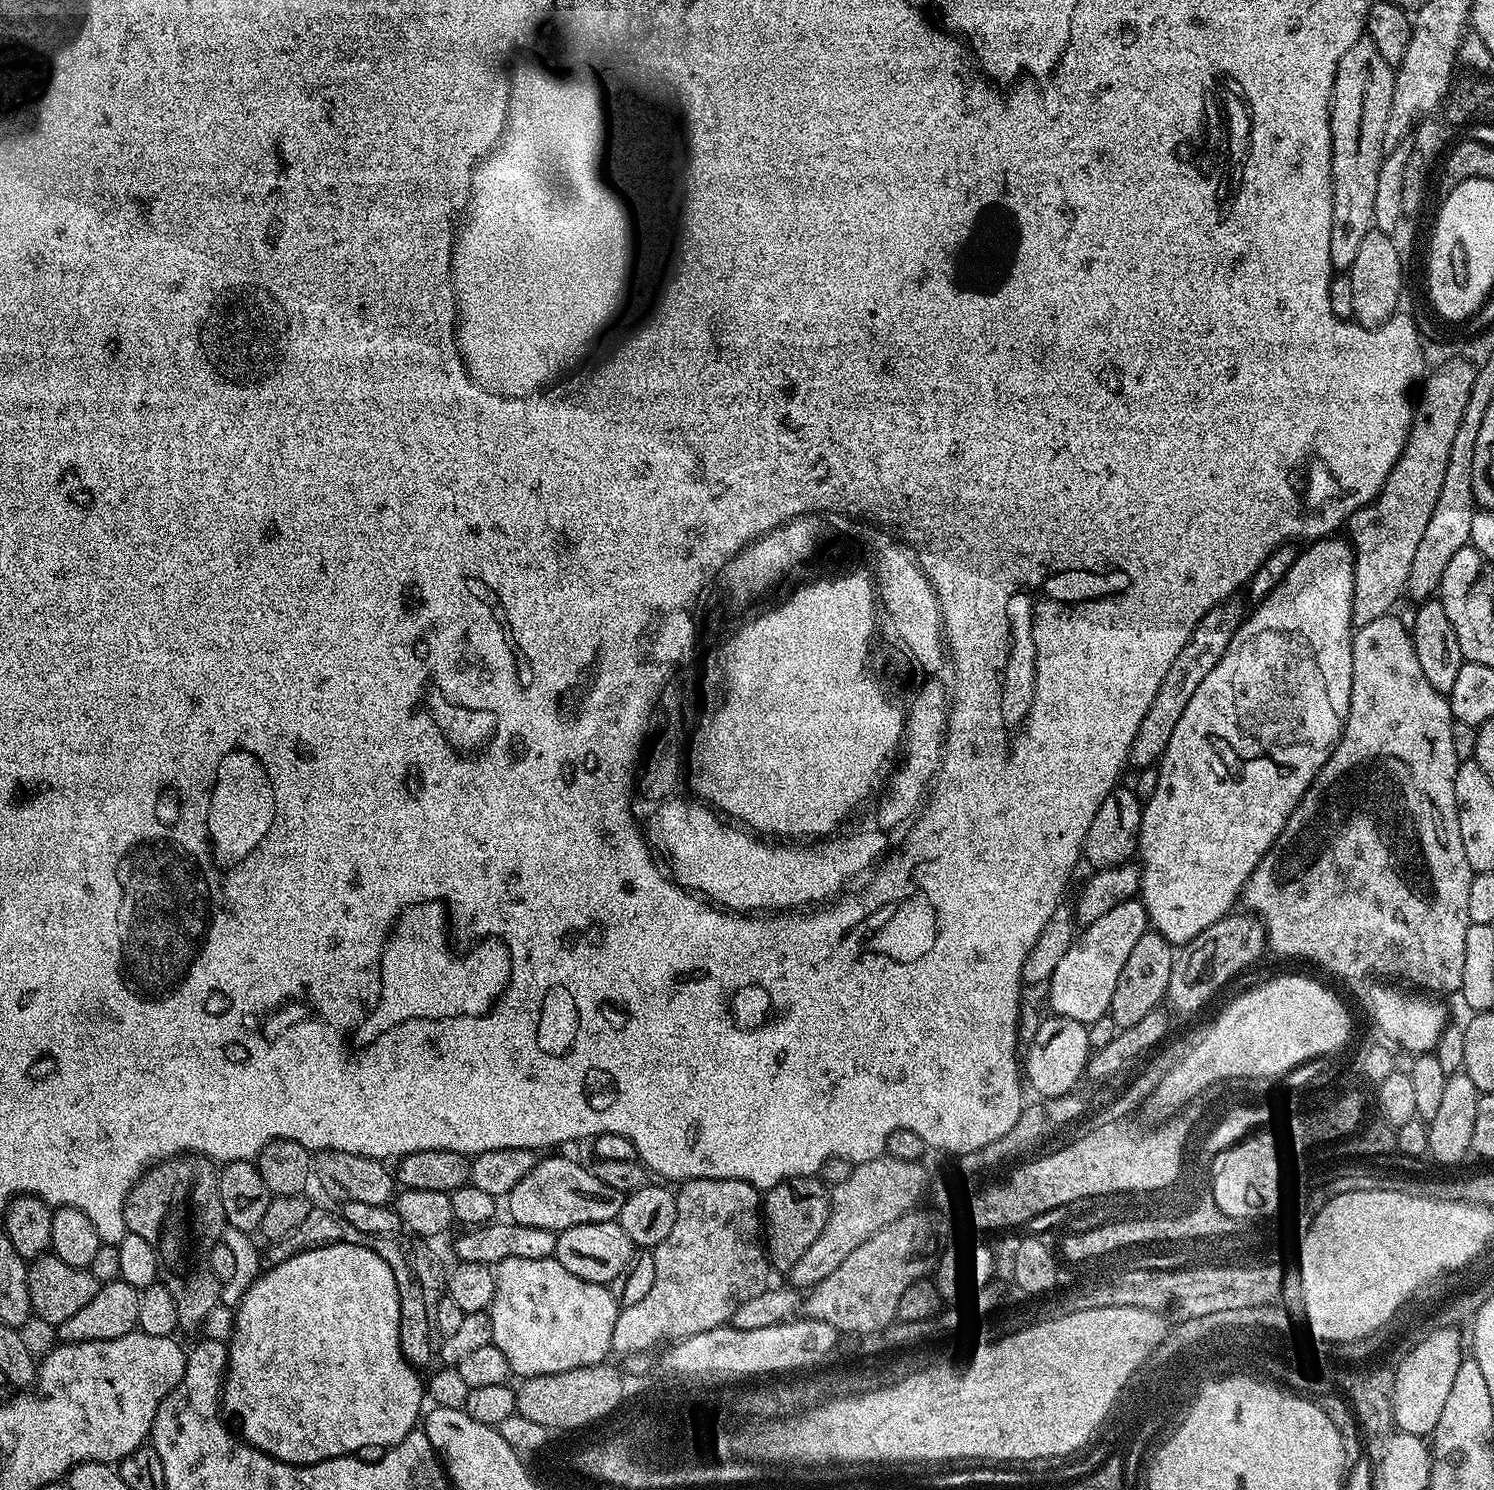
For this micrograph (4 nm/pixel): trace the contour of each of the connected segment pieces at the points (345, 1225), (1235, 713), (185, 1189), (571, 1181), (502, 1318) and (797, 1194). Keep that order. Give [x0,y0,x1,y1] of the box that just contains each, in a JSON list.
[[260,1206,434,1368],[1138,538,1354,946],[124,1154,226,1333],[506,1156,625,1234],[490,1258,618,1377],[762,1176,828,1270]]

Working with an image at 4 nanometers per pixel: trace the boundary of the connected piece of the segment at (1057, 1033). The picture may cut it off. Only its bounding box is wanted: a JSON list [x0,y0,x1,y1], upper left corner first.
[1022,1015,1093,1097]

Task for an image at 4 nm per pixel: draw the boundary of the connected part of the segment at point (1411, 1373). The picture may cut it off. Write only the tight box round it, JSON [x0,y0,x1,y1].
[1392,1327,1466,1438]

